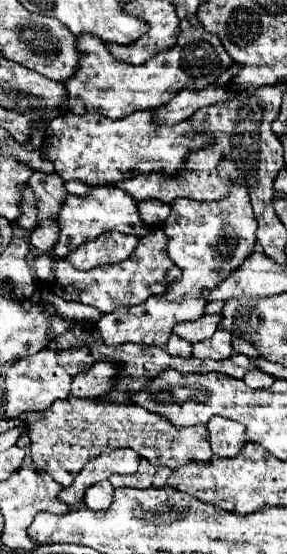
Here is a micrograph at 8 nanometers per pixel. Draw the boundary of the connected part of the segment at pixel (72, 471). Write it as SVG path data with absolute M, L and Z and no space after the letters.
M71 397L45 411L23 413L21 421L31 427L31 459L61 487L69 487L87 461L115 449L133 449L151 465L169 469L177 469L185 463L211 463L213 459L205 425L171 427L167 419L159 419L159 415L151 415L137 405Z

